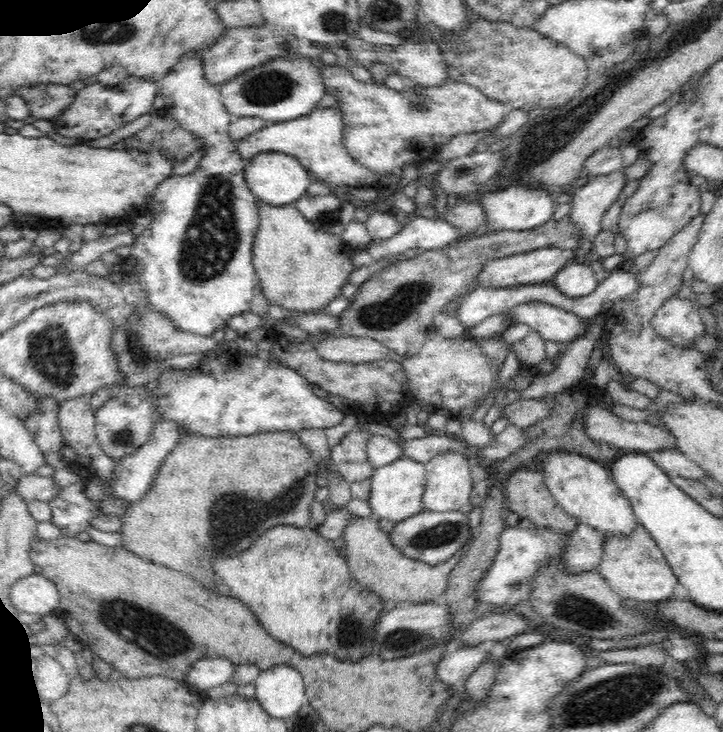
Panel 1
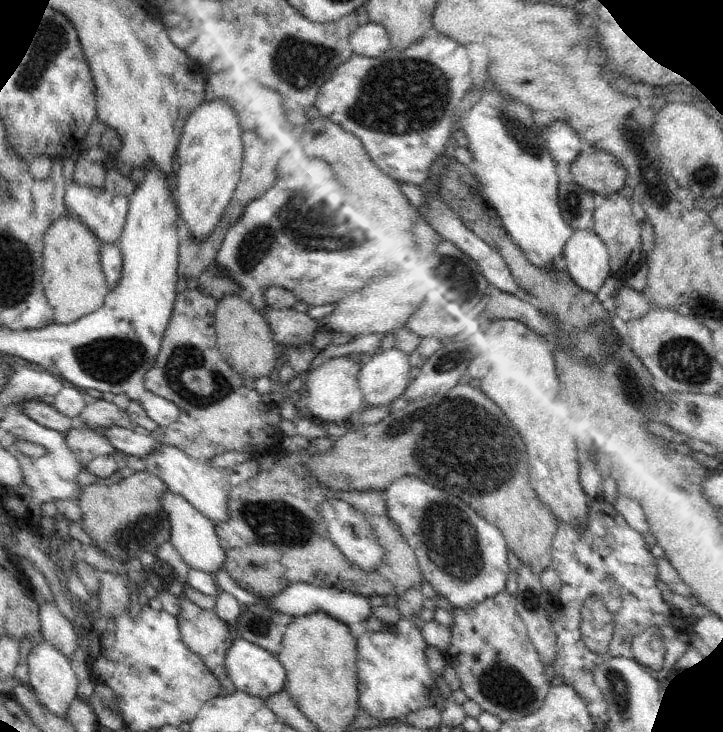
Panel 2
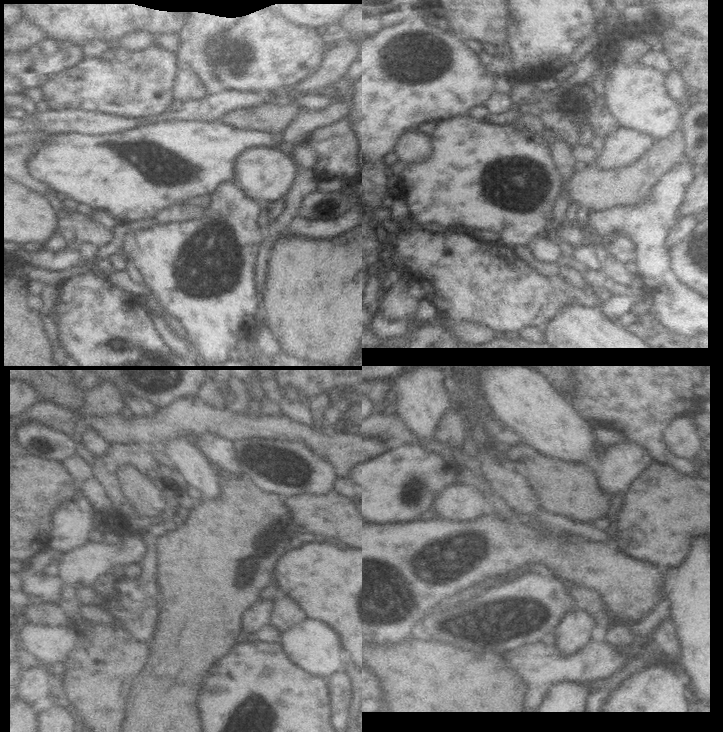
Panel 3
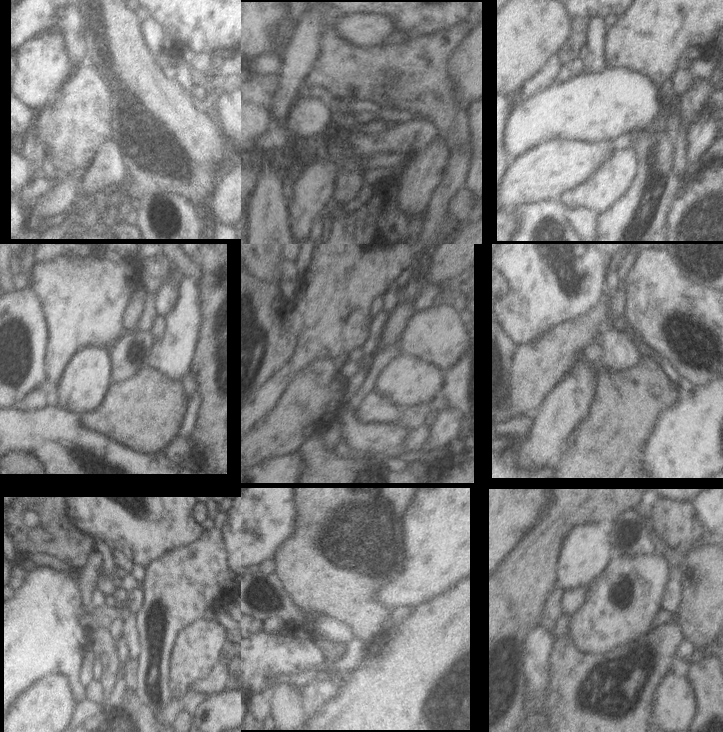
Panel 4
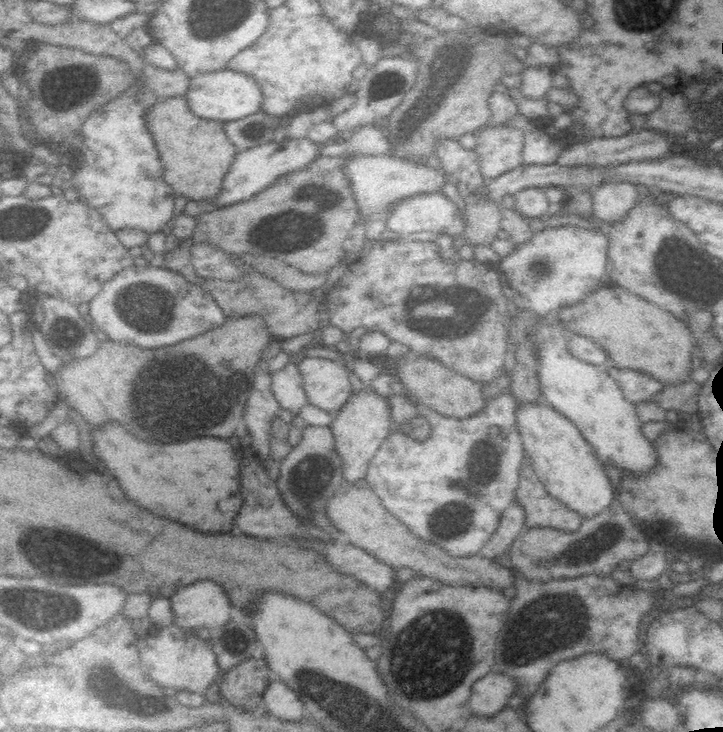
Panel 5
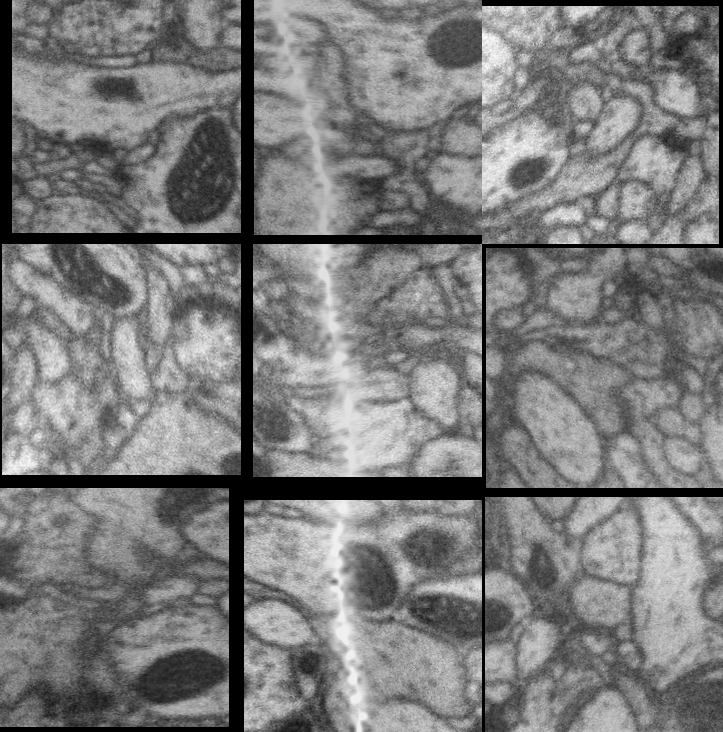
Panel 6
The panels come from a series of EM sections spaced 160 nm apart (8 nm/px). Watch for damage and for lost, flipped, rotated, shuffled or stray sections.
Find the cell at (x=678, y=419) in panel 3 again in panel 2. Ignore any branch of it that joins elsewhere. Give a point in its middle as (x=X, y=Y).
(x=107, y=216)

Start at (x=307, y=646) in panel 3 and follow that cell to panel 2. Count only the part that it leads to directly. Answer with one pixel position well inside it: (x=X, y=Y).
(x=585, y=257)

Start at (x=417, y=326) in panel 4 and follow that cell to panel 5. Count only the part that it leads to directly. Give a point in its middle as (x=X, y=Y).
(x=359, y=429)

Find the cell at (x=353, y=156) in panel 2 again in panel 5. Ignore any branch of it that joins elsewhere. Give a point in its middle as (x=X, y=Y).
(x=356, y=510)

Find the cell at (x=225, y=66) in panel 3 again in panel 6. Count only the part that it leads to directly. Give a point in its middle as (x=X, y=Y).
(x=416, y=71)

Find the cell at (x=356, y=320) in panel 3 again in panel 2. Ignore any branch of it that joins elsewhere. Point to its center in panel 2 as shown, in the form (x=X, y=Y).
(x=316, y=653)

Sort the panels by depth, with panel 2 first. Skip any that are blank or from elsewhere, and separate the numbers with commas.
2, 5, 4, 1, 6, 3

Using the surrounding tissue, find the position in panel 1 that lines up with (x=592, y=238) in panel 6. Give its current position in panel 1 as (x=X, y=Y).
(x=597, y=274)

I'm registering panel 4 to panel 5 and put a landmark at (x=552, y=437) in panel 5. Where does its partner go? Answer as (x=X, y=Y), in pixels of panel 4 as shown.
(x=554, y=166)

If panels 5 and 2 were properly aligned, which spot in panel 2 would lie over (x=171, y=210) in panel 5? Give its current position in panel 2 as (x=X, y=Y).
(x=373, y=616)

